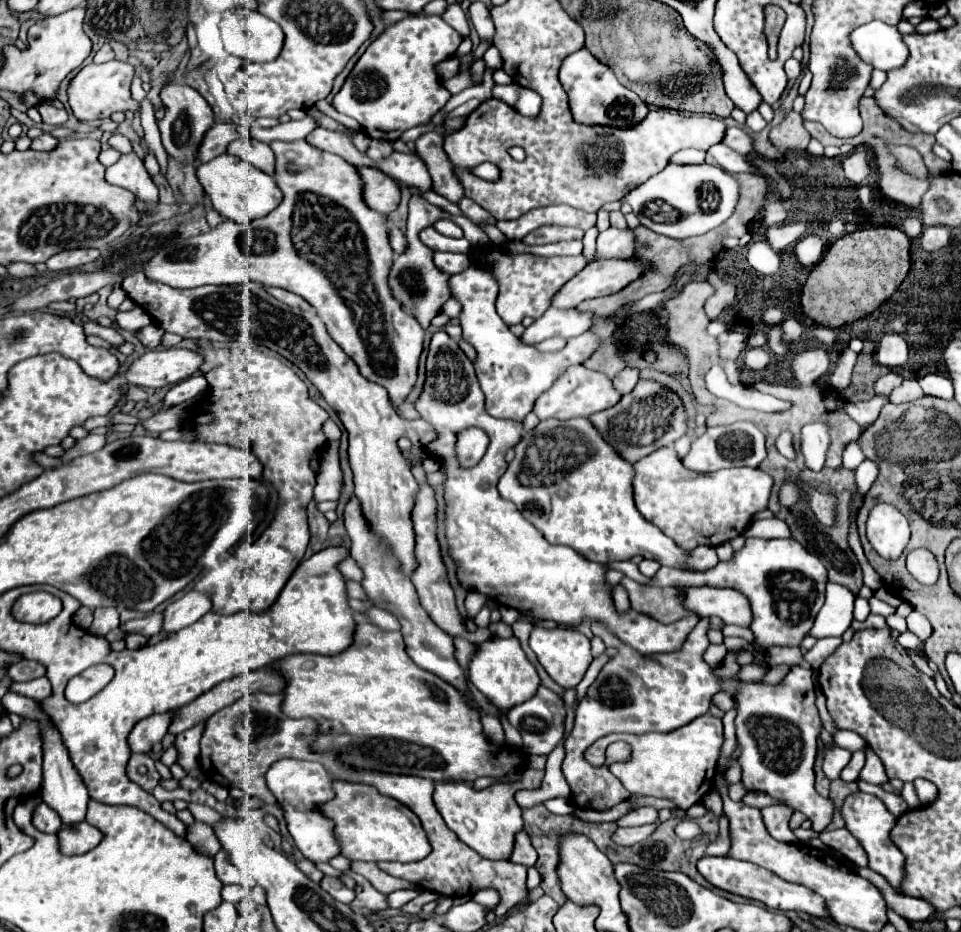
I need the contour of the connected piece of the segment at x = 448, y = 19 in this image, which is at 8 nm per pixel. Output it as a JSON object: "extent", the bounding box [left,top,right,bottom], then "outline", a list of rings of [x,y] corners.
{"extent":[442,2,468,36],"outline":[[[456,2],[456,4],[450,4],[446,10],[444,10],[444,14],[442,14],[442,20],[446,22],[446,24],[450,24],[460,36],[468,36],[468,22],[466,22],[466,14],[464,14],[464,10],[460,8],[460,2]]]}

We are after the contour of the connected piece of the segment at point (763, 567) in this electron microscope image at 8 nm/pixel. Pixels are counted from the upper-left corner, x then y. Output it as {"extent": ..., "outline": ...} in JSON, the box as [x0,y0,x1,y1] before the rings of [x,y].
{"extent":[650,538,826,646],"outline":[[[746,538],[742,550],[734,552],[730,560],[718,562],[706,572],[686,572],[678,568],[662,566],[650,584],[654,586],[730,586],[740,590],[748,600],[754,614],[750,630],[756,642],[768,646],[800,646],[800,640],[812,628],[818,610],[824,604],[826,592],[826,568],[794,538]]]}

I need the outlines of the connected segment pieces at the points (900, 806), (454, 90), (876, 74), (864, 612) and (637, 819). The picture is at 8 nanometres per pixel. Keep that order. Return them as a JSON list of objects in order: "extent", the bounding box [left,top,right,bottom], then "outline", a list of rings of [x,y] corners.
[{"extent":[858,780,908,818],"outline":[[[858,780],[858,786],[860,786],[860,790],[862,790],[862,792],[870,792],[870,794],[878,796],[878,798],[886,804],[886,808],[888,808],[896,818],[898,818],[900,814],[908,812],[908,804],[902,800],[902,796],[892,794],[892,792],[884,792],[880,786],[868,784],[868,782],[864,782],[864,780]]]},{"extent":[443,71,474,95],"outline":[[[466,71],[463,73],[459,72],[454,78],[445,80],[443,84],[451,94],[456,95],[465,88],[472,87],[474,82],[472,82],[470,71]]]},{"extent":[865,69,887,100],"outline":[[[874,69],[871,74],[871,80],[869,83],[869,86],[865,90],[865,92],[868,92],[868,90],[872,90],[872,94],[868,94],[868,96],[872,96],[872,100],[874,100],[873,95],[877,88],[879,88],[887,78],[887,74],[884,71]]]},{"extent":[854,596,870,622],"outline":[[[857,596],[854,603],[854,620],[858,620],[858,622],[864,622],[869,614],[870,606],[868,606],[868,600]]]},{"extent":[616,808,658,828],"outline":[[[638,808],[632,810],[630,814],[622,816],[620,820],[616,820],[618,828],[628,828],[628,826],[644,826],[644,824],[652,824],[658,818],[658,810],[656,808]]]}]

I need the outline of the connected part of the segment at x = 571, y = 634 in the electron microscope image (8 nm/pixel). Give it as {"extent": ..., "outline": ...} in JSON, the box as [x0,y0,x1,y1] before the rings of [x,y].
{"extent":[530,628,592,688],"outline":[[[534,628],[530,634],[530,648],[536,654],[538,662],[542,664],[542,668],[548,672],[548,676],[562,688],[576,688],[576,684],[584,678],[592,662],[590,640],[572,628],[554,628],[554,630]]]}

